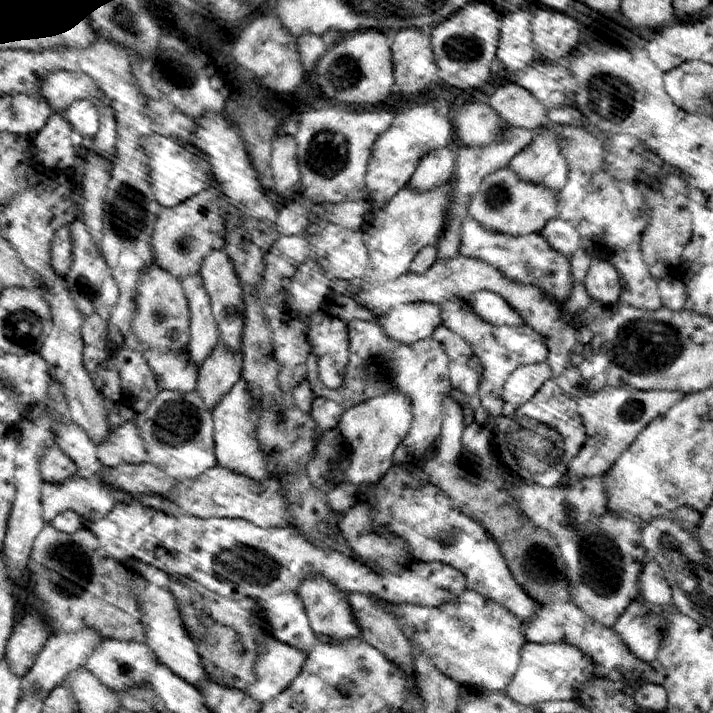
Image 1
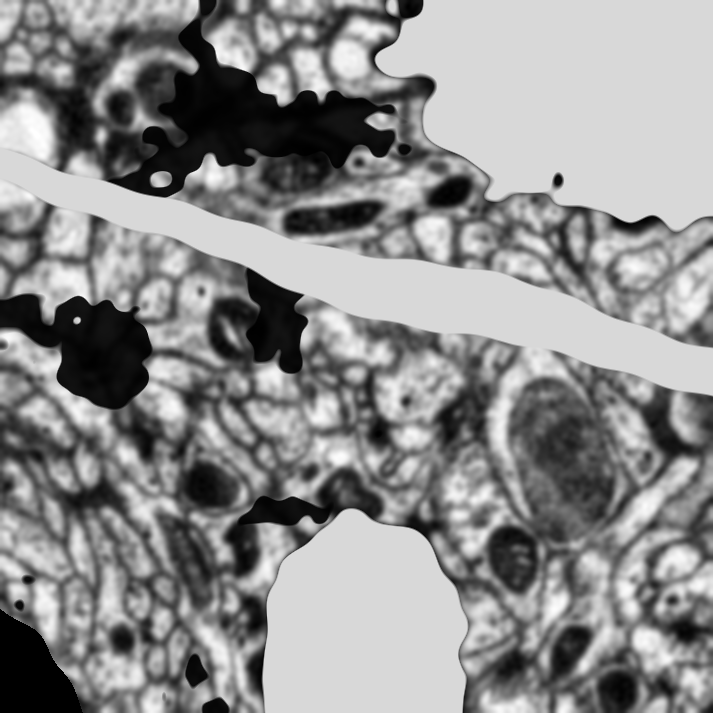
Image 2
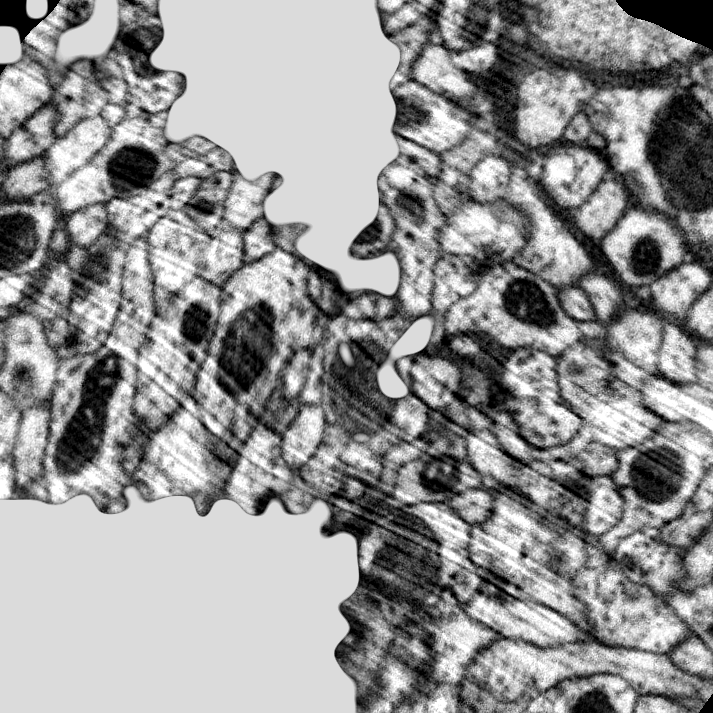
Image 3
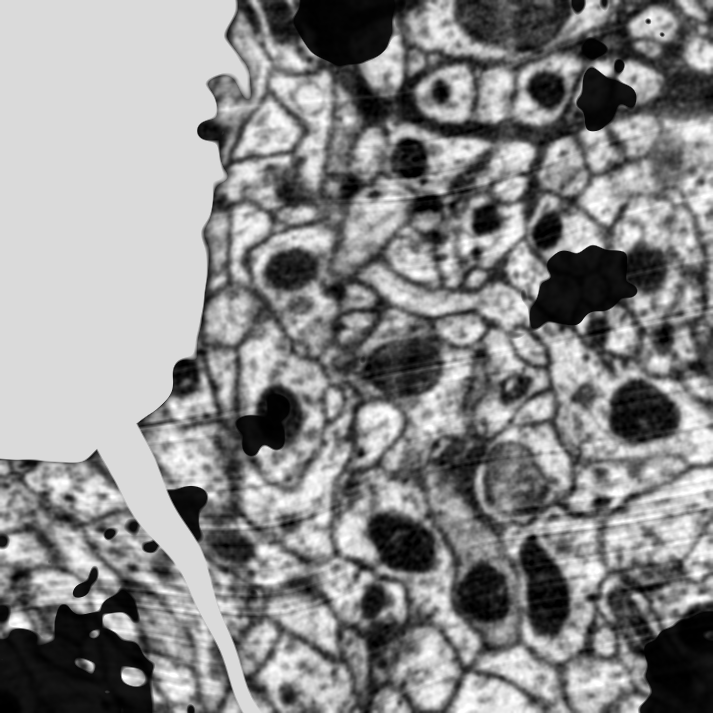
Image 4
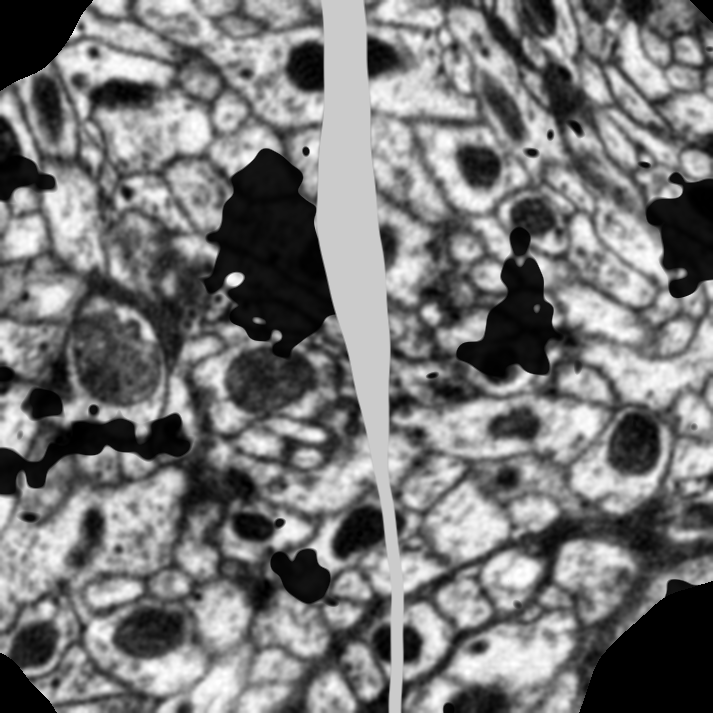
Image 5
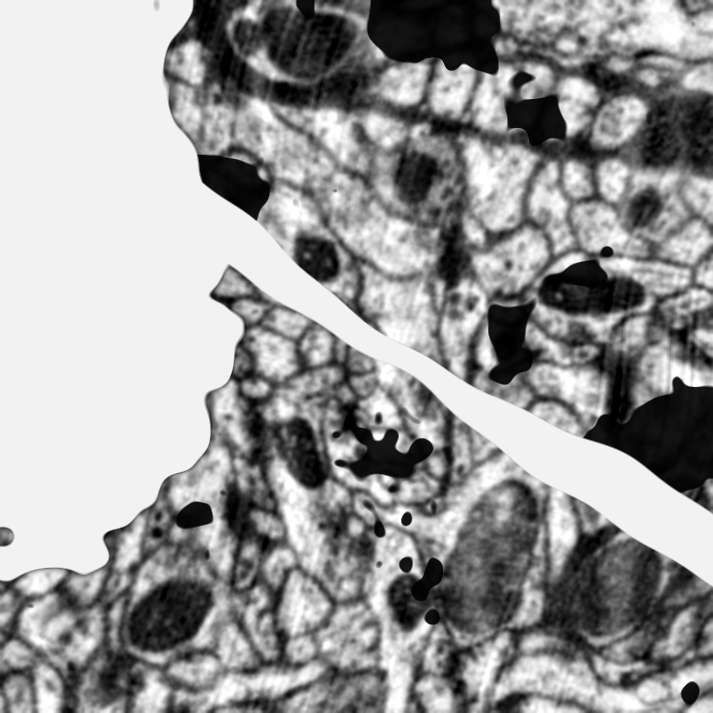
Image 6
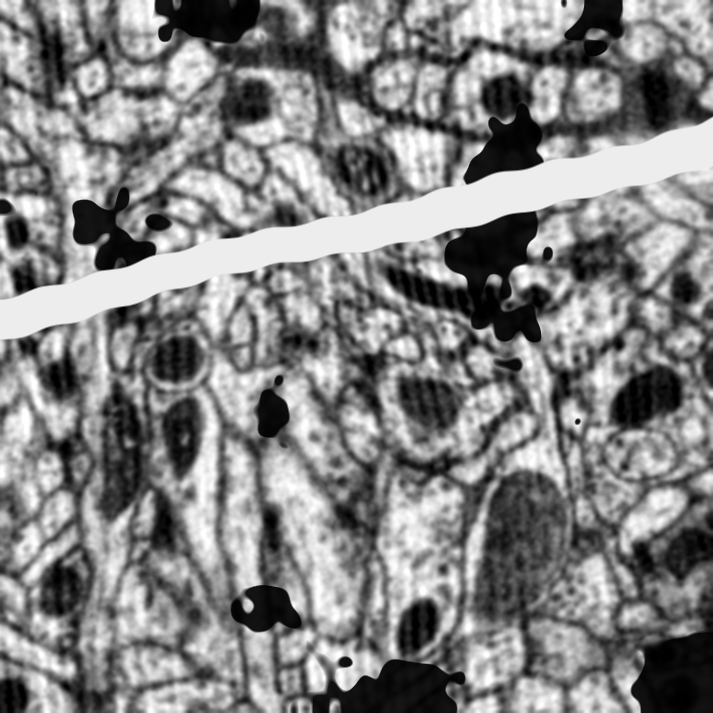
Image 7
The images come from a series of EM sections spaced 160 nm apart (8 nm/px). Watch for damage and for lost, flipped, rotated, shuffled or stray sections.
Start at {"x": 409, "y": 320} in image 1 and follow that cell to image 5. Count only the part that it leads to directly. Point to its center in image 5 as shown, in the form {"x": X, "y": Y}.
{"x": 260, "y": 443}

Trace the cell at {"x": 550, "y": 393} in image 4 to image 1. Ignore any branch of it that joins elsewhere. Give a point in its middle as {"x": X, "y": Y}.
{"x": 527, "y": 380}

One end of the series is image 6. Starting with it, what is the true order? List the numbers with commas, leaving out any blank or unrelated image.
6, 2, 7, 5, 3, 4, 1

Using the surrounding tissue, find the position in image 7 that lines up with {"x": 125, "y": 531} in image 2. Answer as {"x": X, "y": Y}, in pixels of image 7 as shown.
{"x": 80, "y": 392}

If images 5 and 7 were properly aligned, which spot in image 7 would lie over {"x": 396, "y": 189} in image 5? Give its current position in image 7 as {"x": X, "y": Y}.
{"x": 235, "y": 458}

